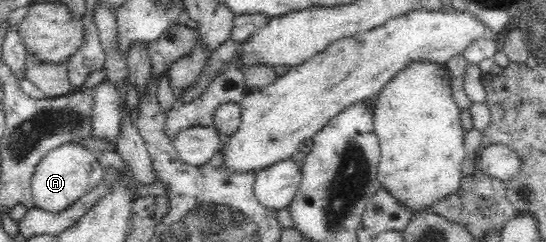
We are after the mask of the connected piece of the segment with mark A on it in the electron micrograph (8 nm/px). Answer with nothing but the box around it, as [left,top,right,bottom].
[31,142,104,212]

